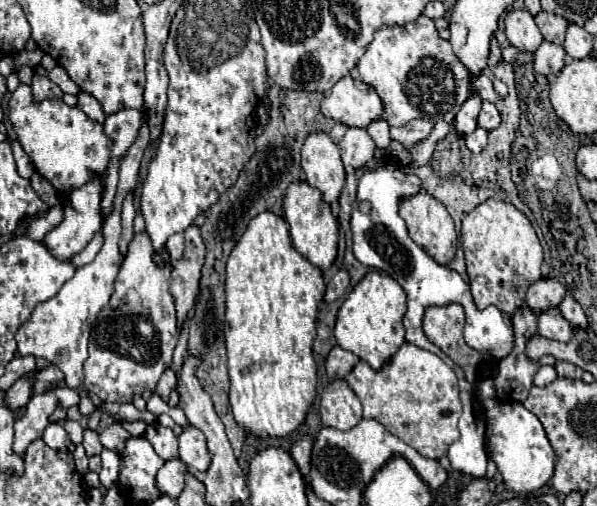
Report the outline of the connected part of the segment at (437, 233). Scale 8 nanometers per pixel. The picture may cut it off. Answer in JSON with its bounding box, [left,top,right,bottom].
[399,191,455,265]

